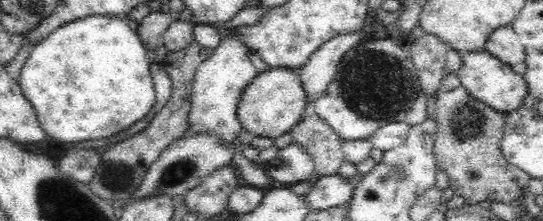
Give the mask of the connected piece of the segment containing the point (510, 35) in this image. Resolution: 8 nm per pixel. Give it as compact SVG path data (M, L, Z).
M512 23L496 27L487 39L484 49L511 65L521 63L527 57L525 44L521 42L521 38L519 38Z

